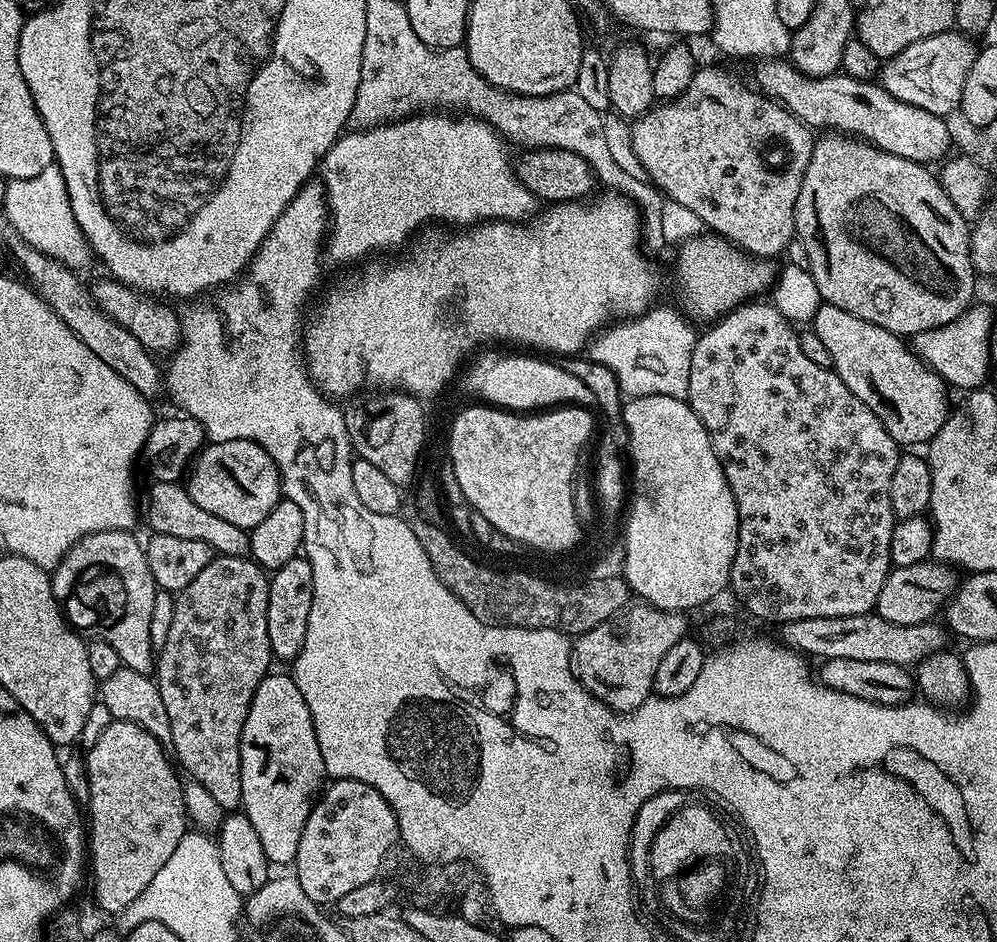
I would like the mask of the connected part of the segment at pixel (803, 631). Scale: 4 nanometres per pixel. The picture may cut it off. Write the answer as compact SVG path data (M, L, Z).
M835 616L834 618L802 618L790 620L783 625L779 639L805 658L820 656L821 661L846 658L854 662L894 662L915 666L920 660L935 651L946 648L945 629L936 622L925 622L914 626L898 626L886 622L880 616Z

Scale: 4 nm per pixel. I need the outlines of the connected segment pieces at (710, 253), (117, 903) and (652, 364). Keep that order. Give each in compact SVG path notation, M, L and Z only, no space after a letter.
M702 234L698 238L681 243L678 250L680 253L676 256L676 280L680 283L680 296L684 299L683 307L688 307L687 315L689 317L697 316L704 322L715 322L732 309L740 307L741 304L747 304L755 301L757 298L769 291L776 282L777 269L772 269L773 261L763 256L753 256L751 252L746 252L742 248L731 244L729 240L723 240L715 234Z
M113 720L98 742L87 749L90 798L86 801L86 852L90 857L92 892L96 895L97 906L104 912L119 914L126 910L130 902L134 902L146 886L150 886L158 870L177 849L184 833L189 831L182 776L166 748L164 753L164 748L165 745L154 738L154 734L142 730L142 726L125 720Z
M653 306L643 316L633 316L603 329L591 341L591 359L614 370L614 378L618 378L625 397L669 396L679 400L688 399L690 354L698 332L687 324L689 321L677 308Z

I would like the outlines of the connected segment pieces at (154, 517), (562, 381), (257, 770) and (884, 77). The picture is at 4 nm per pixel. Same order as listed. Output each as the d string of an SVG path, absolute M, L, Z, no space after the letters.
M155 482L151 485L148 497L142 500L142 520L152 527L153 533L174 534L174 538L190 538L194 542L206 542L213 553L222 556L248 556L248 532L231 522L225 522L222 518L202 510L190 498L187 487L177 482Z
M496 350L481 351L463 371L462 384L465 392L473 401L503 408L505 411L536 412L548 410L553 407L577 404L579 407L593 407L596 403L594 394L583 385L578 378L562 370L559 363L546 362L534 358L532 354L520 356L518 354L504 354L492 352Z
M268 673L255 691L246 722L240 735L240 777L242 778L242 810L262 841L269 863L291 865L297 856L298 842L312 807L319 799L326 782L327 772L318 749L313 719L296 680L289 673Z
M955 30L922 38L922 42L906 46L906 50L879 69L878 83L894 98L910 106L928 110L935 116L951 117L951 112L955 113L960 107L962 86L978 51L977 45L972 44L975 43L963 32Z

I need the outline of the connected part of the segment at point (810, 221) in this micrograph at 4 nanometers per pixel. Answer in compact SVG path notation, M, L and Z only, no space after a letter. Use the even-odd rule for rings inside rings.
M824 134L815 141L810 154L810 162L806 166L806 174L802 174L802 188L798 190L798 202L794 206L794 222L796 223L795 239L805 247L809 258L810 271L818 286L818 294L825 304L838 306L838 310L846 310L846 314L854 314L874 326L882 326L901 338L911 338L922 330L934 330L938 326L946 326L946 322L954 322L973 303L972 291L976 288L978 276L973 271L970 252L969 221L946 198L939 179L932 176L927 167L918 162L910 162L906 158L898 158L894 154L875 148L873 144L865 144L851 136L843 134Z

